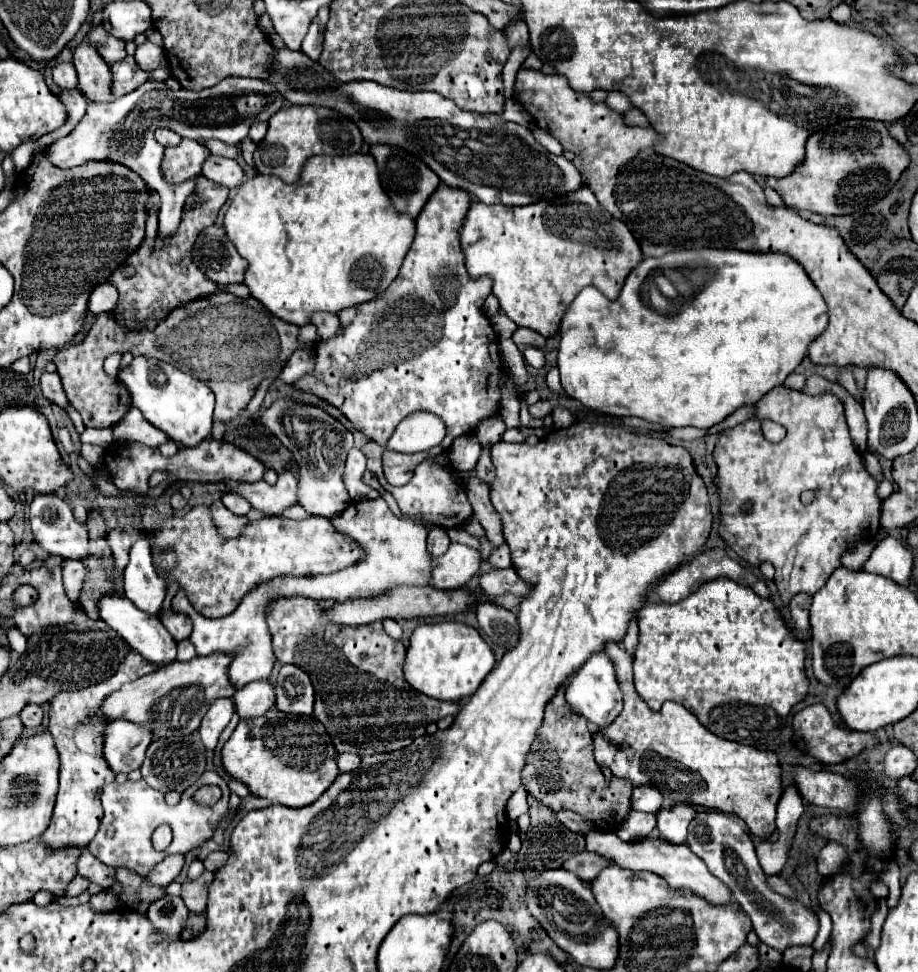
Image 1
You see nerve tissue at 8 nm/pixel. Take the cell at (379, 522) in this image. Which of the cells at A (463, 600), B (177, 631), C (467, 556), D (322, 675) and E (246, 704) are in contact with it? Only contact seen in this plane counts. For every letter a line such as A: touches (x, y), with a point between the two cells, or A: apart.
A: touches (382, 593)
B: touches (189, 619)
C: touches (430, 572)
D: touches (268, 610)
E: touches (249, 683)

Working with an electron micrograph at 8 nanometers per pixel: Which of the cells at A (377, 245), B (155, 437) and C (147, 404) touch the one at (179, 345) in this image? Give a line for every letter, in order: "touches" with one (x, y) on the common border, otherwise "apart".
A: touches (273, 313)
B: touches (123, 416)
C: touches (187, 373)

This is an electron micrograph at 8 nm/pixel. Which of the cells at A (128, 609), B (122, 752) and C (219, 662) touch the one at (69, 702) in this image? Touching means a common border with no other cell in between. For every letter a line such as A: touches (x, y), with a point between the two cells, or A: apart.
A: touches (144, 657)
B: touches (102, 750)
C: touches (118, 689)

